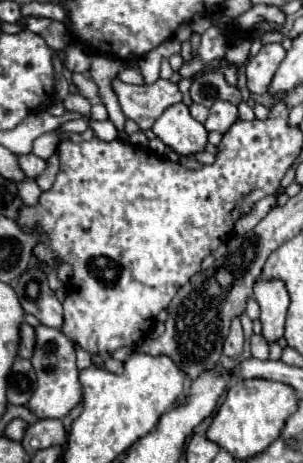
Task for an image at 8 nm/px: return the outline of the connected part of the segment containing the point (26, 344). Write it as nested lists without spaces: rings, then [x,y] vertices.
[[[28,323],[20,325],[20,345],[18,345],[18,355],[24,359],[32,357],[32,349],[34,349],[34,327],[30,327]]]

